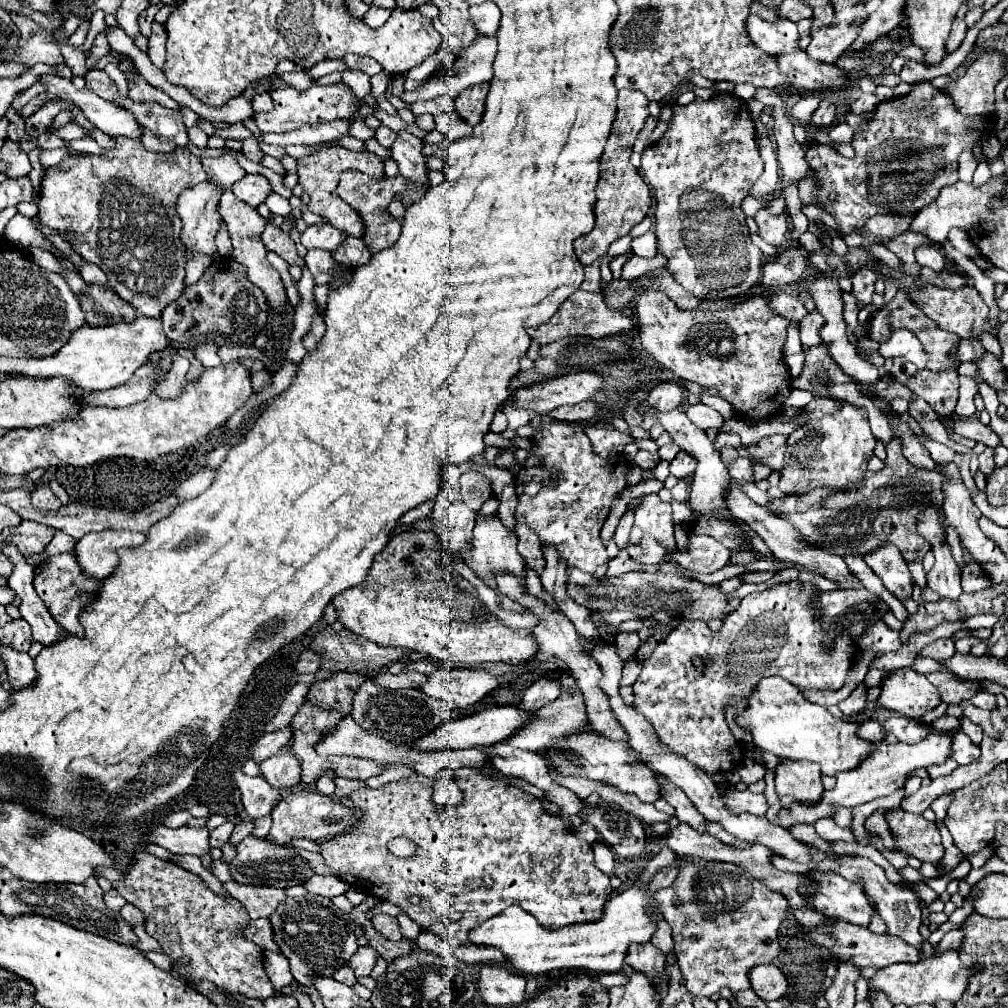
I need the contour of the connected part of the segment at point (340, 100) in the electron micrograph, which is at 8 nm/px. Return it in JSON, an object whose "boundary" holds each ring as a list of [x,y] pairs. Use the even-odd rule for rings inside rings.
{"boundary":[[[342,81],[326,85],[326,87],[312,85],[306,91],[298,91],[292,85],[286,85],[286,87],[272,91],[272,101],[274,101],[274,107],[270,111],[252,115],[254,123],[258,125],[262,133],[286,133],[302,125],[318,125],[318,123],[328,123],[336,119],[350,119],[364,105],[364,101],[358,99],[352,93],[352,89]]]}

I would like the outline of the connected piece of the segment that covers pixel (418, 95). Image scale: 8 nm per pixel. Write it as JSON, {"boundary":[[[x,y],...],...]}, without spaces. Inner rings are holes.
{"boundary":[[[480,35],[468,49],[464,49],[464,51],[458,55],[458,59],[454,61],[454,65],[450,67],[450,71],[448,71],[446,75],[440,75],[440,71],[434,73],[434,75],[432,75],[430,79],[426,79],[418,89],[414,89],[414,91],[404,91],[404,93],[400,95],[400,99],[406,101],[408,105],[410,105],[410,103],[416,103],[416,101],[436,99],[436,97],[440,97],[440,95],[448,95],[448,97],[456,99],[462,89],[466,89],[466,87],[470,87],[470,85],[486,83],[486,81],[492,79],[492,61],[494,61],[494,57],[496,57],[496,37],[484,37],[484,35]]]}

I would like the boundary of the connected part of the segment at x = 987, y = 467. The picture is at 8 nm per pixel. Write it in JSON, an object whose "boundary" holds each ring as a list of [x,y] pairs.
{"boundary":[[[986,447],[984,453],[980,453],[980,457],[978,457],[978,459],[980,459],[980,471],[982,471],[986,477],[990,477],[990,475],[994,473],[994,469],[996,469],[992,455],[994,455],[994,451],[992,451],[990,447]]]}

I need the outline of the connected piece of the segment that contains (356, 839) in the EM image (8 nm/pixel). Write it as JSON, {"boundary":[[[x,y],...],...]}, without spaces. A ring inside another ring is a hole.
{"boundary":[[[458,769],[456,783],[464,793],[464,805],[458,809],[448,807],[444,811],[438,811],[432,803],[432,779],[424,775],[394,781],[380,789],[356,789],[350,799],[360,811],[360,821],[350,833],[342,833],[340,837],[332,837],[330,841],[322,843],[322,857],[330,865],[332,875],[338,875],[364,893],[372,893],[378,899],[400,905],[404,913],[420,925],[420,929],[436,933],[454,951],[470,949],[472,963],[502,963],[500,953],[494,949],[474,947],[468,941],[468,931],[509,905],[520,905],[546,929],[560,929],[584,919],[602,917],[604,901],[608,901],[612,887],[610,877],[596,867],[594,853],[588,843],[568,837],[572,831],[556,815],[544,813],[540,799],[518,787],[494,781],[478,769]],[[394,837],[412,839],[418,845],[416,855],[410,859],[392,855],[386,843]],[[412,895],[422,899],[420,905],[412,905],[408,901]]]}

